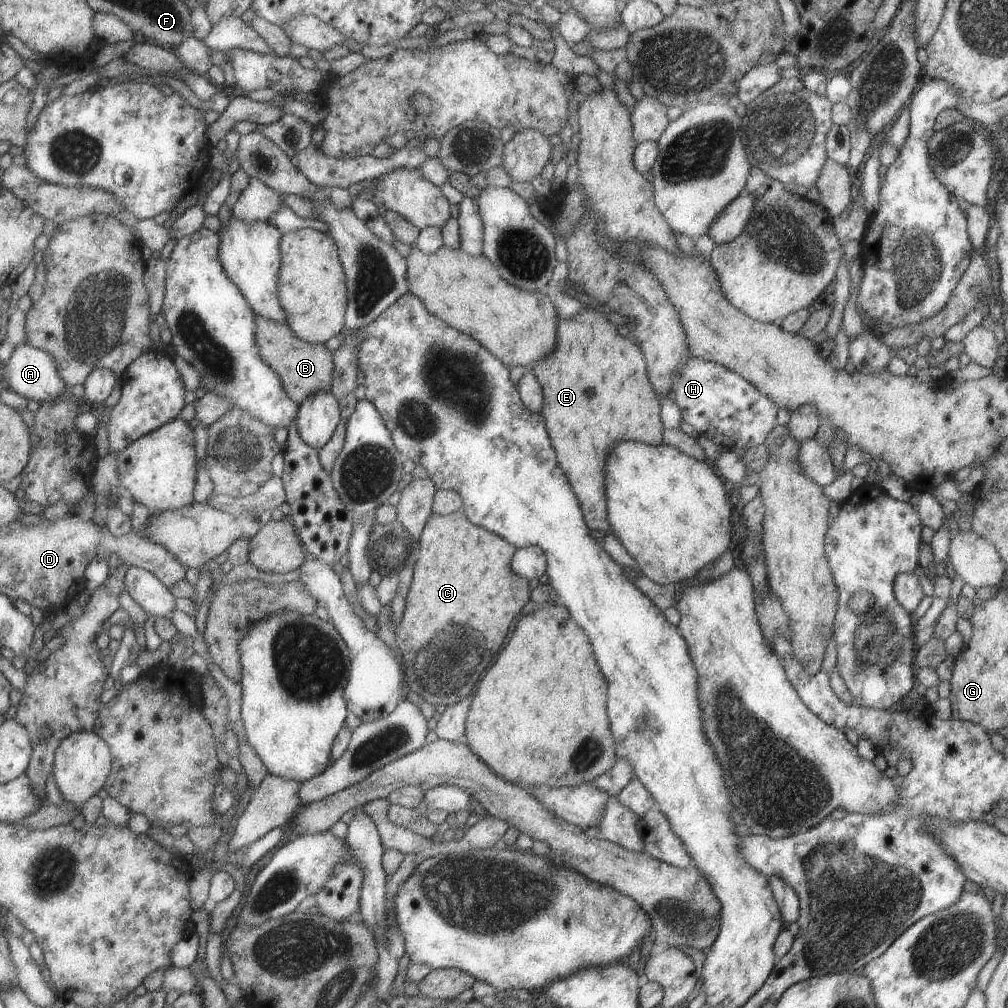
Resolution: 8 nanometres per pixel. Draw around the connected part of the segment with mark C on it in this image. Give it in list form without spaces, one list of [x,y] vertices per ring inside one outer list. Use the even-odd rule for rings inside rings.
[[[461,509],[446,515],[431,512],[427,517],[418,538],[412,579],[404,596],[402,616],[395,625],[394,639],[401,652],[405,687],[431,707],[455,704],[475,690],[489,654],[497,654],[513,616],[530,600],[528,580],[509,570],[513,552],[515,548],[503,538],[471,524]]]

